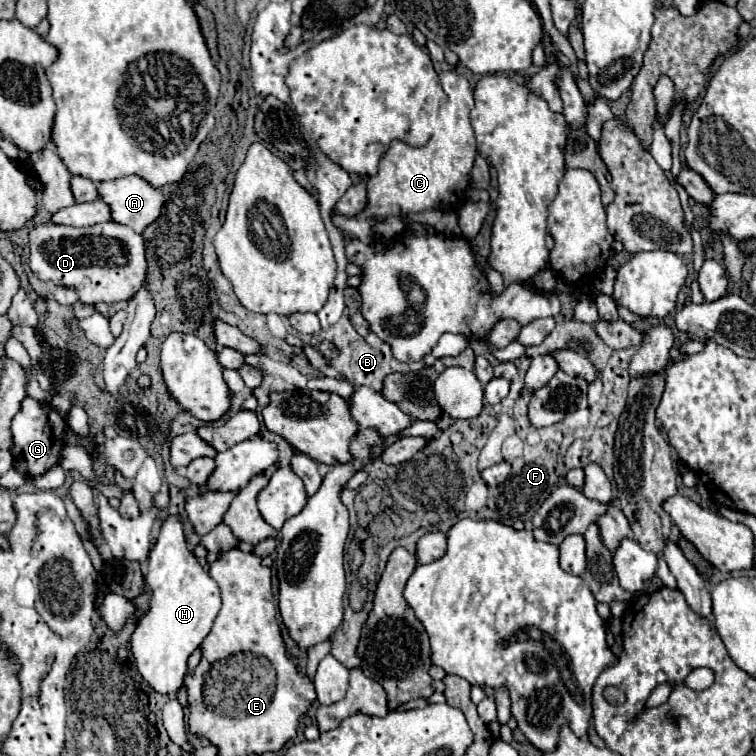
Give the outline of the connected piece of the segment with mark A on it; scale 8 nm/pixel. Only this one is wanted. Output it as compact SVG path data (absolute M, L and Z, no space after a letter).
M124 176L124 178L118 178L118 180L100 182L98 184L98 190L100 190L100 198L112 208L114 222L126 224L126 226L130 226L138 234L142 234L142 230L160 216L160 210L164 206L162 192L158 188L152 188L140 176Z

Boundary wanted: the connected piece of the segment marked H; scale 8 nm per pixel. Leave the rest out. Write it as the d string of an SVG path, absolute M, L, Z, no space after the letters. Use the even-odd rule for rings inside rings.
M166 516L162 520L156 544L148 554L148 572L144 578L152 592L152 602L132 634L132 656L142 678L156 692L172 694L184 684L188 656L208 636L220 610L218 584L188 548L180 516Z

